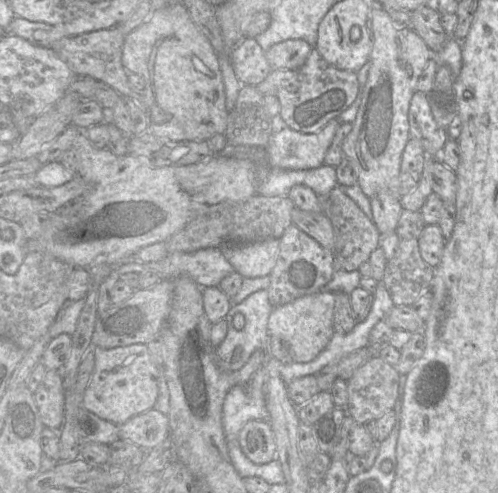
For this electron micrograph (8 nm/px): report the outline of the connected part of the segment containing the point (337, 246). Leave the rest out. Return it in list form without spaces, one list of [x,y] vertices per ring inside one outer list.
[[[338,186],[334,187],[325,198],[321,199],[323,200],[323,211],[330,220],[334,231],[333,256],[336,269],[340,268],[348,272],[358,270],[359,266],[367,262],[371,253],[379,246],[380,232],[377,226]]]

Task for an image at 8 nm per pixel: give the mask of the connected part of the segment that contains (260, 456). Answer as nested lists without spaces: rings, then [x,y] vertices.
[[[248,421],[238,440],[242,452],[254,464],[263,465],[276,459],[275,437],[268,421]]]

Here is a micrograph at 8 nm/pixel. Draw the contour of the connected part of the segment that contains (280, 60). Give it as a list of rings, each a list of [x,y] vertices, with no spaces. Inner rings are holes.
[[[289,39],[271,46],[265,56],[272,68],[293,70],[305,63],[311,48],[312,46],[302,39]]]

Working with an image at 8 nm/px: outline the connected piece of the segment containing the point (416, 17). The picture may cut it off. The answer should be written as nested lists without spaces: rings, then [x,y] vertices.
[[[421,6],[410,13],[412,29],[425,41],[432,53],[439,52],[449,36],[440,22],[435,6]]]

